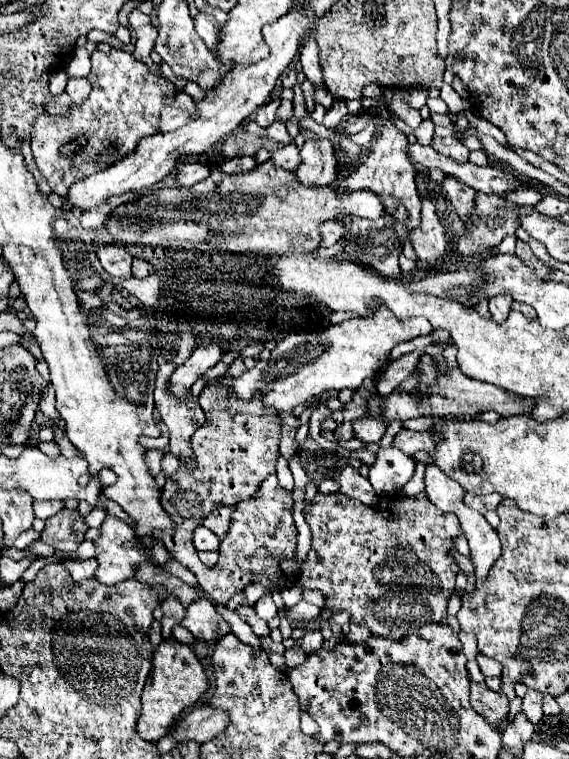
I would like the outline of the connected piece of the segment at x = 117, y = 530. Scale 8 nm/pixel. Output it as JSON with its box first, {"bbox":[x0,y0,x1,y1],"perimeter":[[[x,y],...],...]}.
{"bbox":[95,516,143,584],"perimeter":[[[107,516],[99,528],[99,538],[95,540],[95,560],[97,570],[95,578],[103,584],[115,584],[131,578],[135,574],[135,566],[143,562],[143,554],[139,550],[127,550],[125,542],[135,538],[131,526],[115,516]]]}

